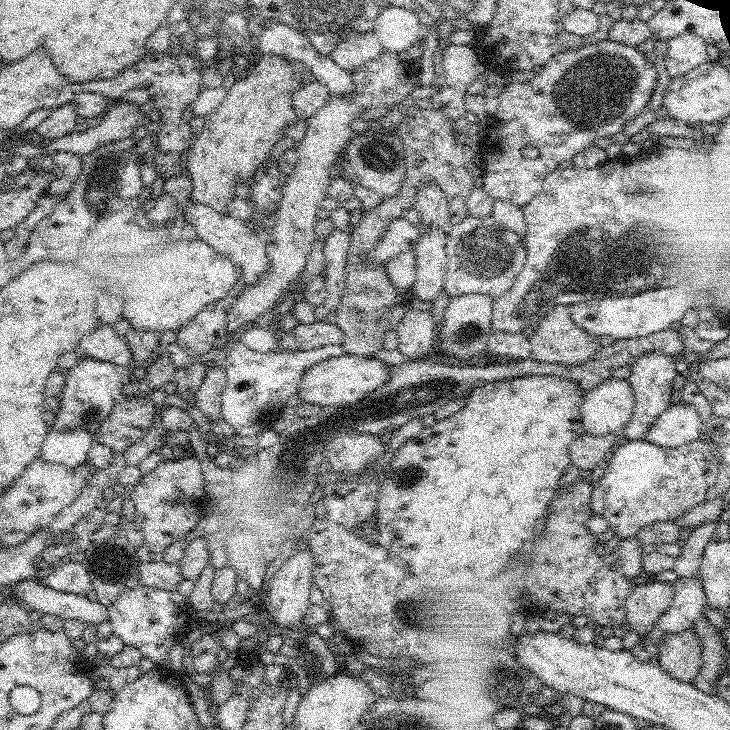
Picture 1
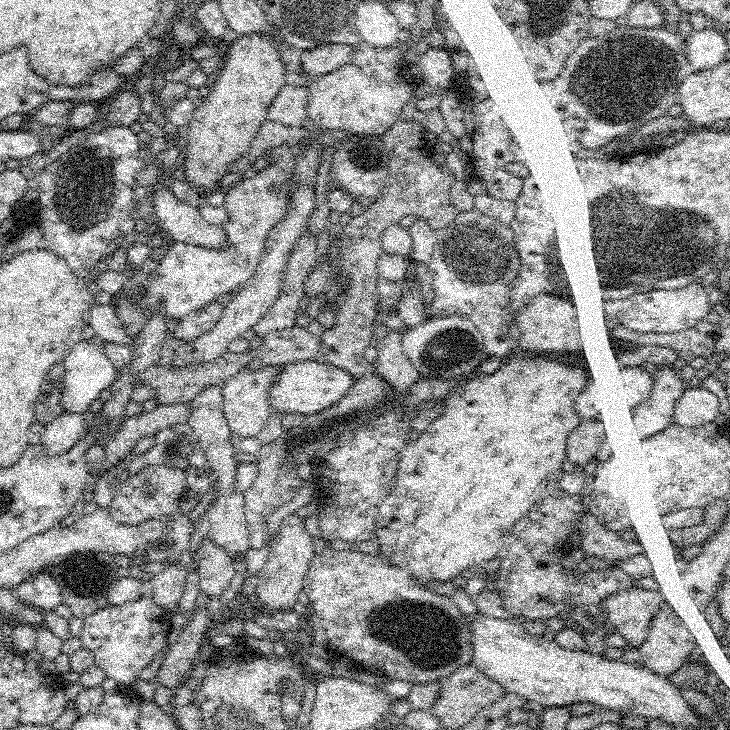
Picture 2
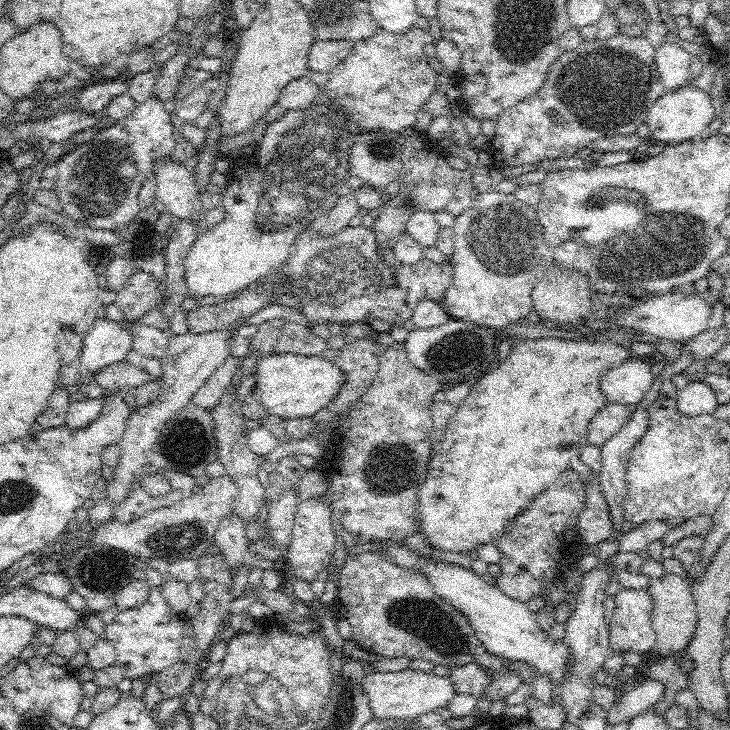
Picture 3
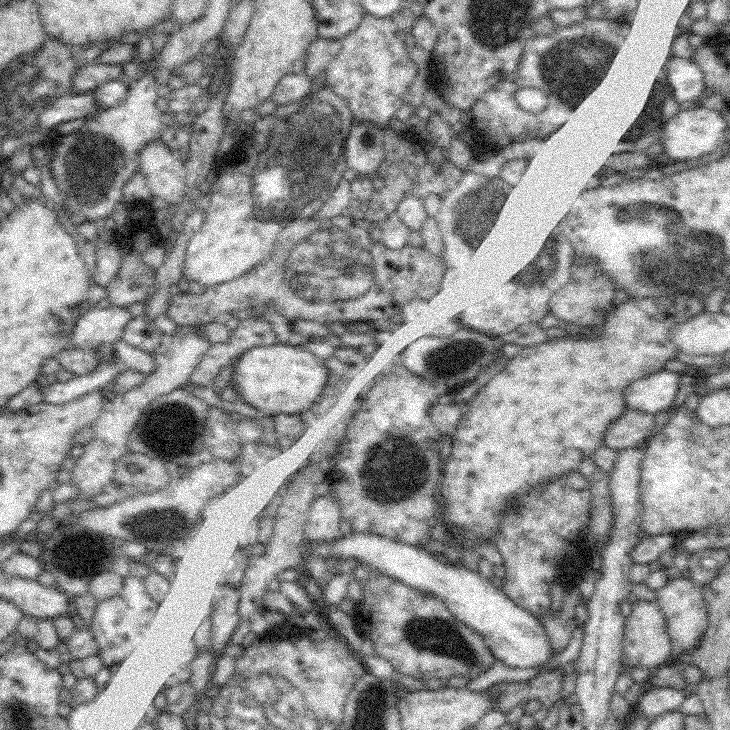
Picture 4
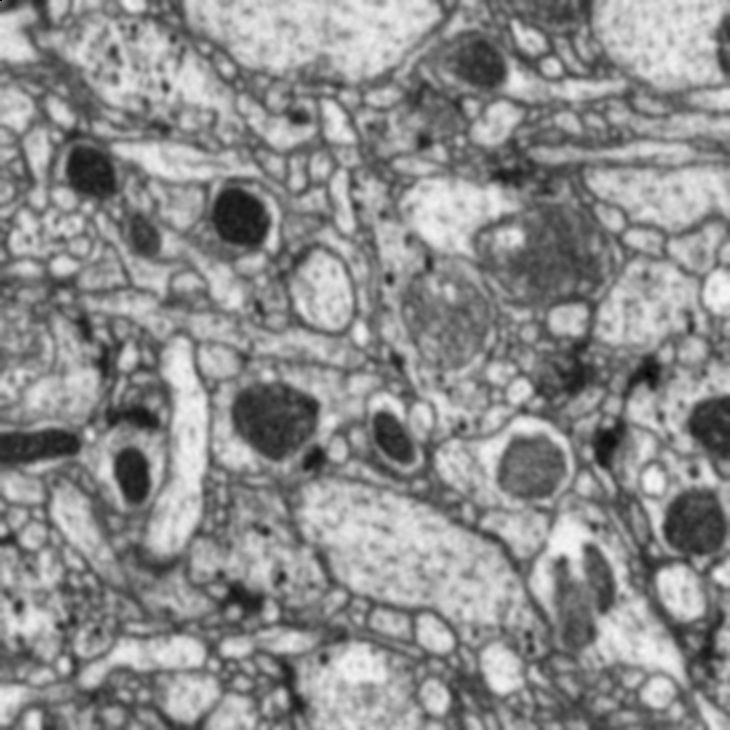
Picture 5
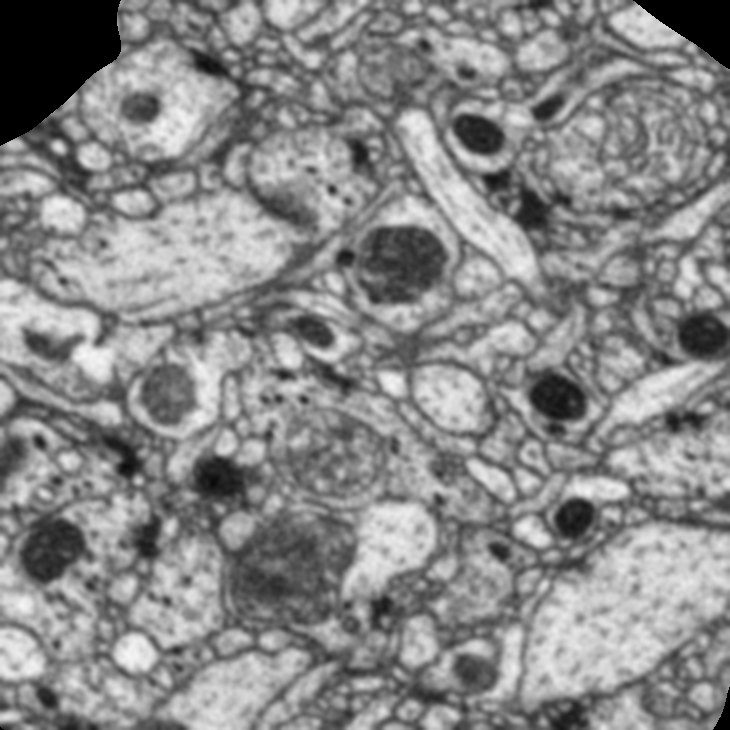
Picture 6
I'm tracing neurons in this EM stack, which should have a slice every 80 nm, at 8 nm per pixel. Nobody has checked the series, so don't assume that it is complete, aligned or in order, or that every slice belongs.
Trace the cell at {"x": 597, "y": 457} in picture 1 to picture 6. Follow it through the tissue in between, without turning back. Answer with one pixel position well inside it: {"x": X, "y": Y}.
{"x": 165, "y": 185}

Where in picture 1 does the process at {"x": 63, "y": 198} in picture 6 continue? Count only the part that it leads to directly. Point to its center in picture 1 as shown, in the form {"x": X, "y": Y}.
{"x": 655, "y": 311}

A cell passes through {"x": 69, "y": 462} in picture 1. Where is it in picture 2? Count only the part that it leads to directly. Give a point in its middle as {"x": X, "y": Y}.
{"x": 63, "y": 433}

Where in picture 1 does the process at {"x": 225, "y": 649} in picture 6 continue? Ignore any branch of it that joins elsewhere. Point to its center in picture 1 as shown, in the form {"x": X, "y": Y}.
{"x": 350, "y": 53}

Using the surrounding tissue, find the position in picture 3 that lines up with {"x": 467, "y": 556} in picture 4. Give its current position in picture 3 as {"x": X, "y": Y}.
{"x": 457, "y": 548}

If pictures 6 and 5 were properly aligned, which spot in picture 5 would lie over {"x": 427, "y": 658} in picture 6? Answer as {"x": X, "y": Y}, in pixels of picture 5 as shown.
{"x": 506, "y": 100}

